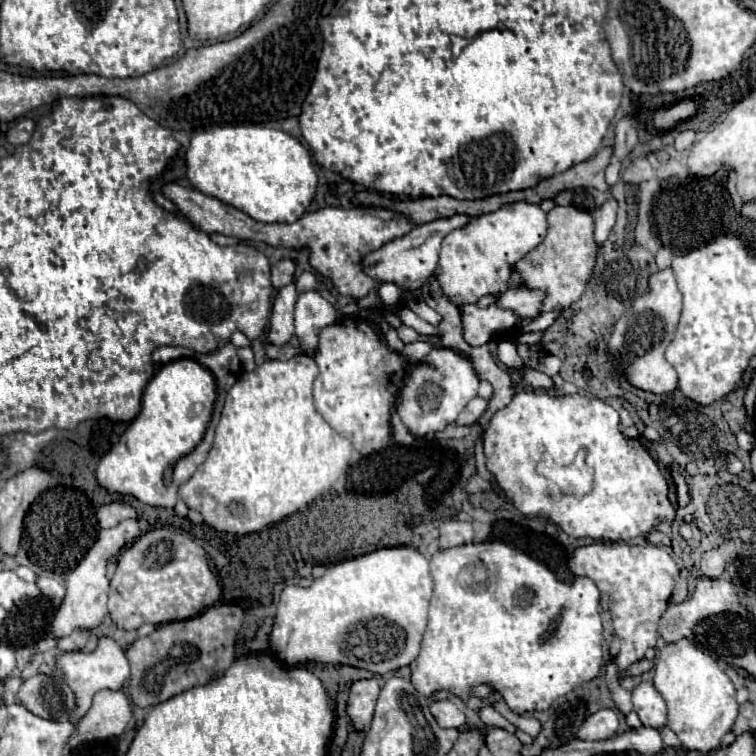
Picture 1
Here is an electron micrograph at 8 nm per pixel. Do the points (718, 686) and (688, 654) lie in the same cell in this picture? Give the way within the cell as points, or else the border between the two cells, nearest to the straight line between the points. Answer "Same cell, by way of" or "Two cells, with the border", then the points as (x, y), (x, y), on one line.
Same cell, by way of (714, 686), (700, 670)

